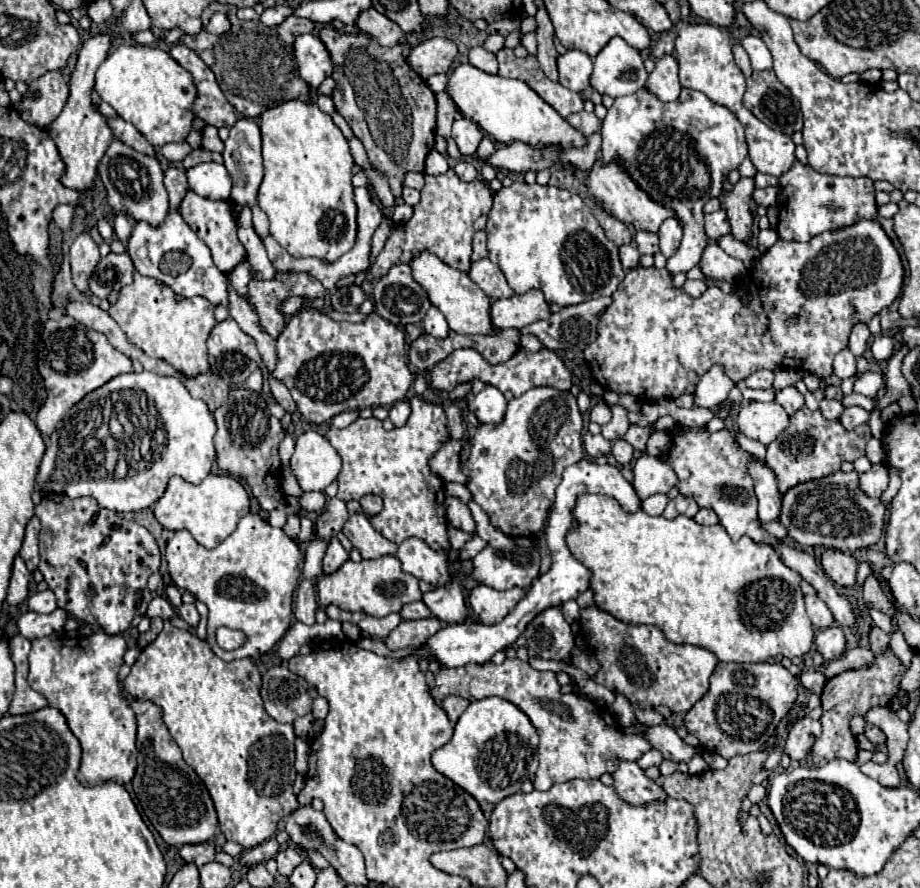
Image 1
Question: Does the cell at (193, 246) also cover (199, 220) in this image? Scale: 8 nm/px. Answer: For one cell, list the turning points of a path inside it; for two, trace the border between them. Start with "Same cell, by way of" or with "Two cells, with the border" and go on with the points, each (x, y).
Two cells, with the border (179, 211), (186, 224), (210, 248), (214, 264), (218, 267), (218, 270), (222, 274), (227, 275)

